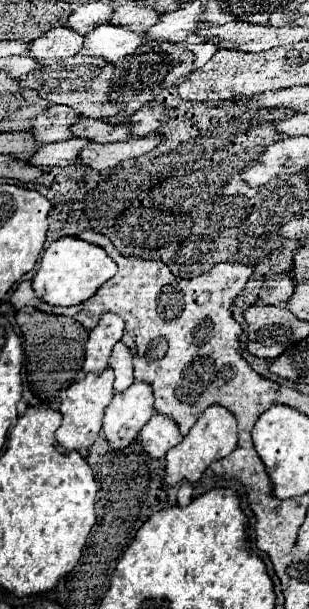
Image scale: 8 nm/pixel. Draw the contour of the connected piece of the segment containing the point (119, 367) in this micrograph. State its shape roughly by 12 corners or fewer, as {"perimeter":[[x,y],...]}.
{"perimeter":[[117,342],[109,368],[115,372],[115,394],[133,384],[131,350]]}

